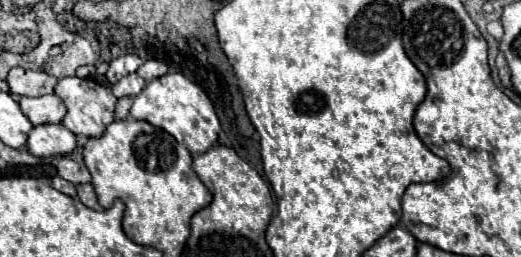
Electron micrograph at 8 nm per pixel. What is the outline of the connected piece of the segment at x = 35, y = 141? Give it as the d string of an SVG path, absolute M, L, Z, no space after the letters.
M62 124L34 126L28 134L28 152L40 158L70 154L76 148L76 136Z

